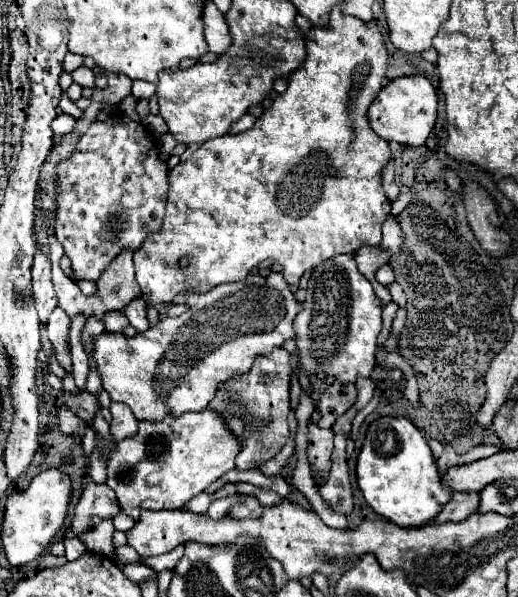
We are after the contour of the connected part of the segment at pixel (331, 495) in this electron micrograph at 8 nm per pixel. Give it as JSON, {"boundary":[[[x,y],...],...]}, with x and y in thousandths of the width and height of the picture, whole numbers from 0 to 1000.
{"boundary":[[[647,729],[647,752],[643,752],[643,786],[635,796],[635,806],[616,816],[616,826],[624,839],[647,856],[674,863],[681,856],[681,826],[678,826],[678,809],[674,809],[674,786],[670,786],[670,769],[666,769],[666,745],[670,732],[666,729]]]}

